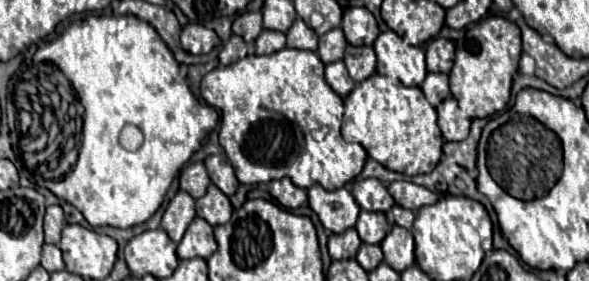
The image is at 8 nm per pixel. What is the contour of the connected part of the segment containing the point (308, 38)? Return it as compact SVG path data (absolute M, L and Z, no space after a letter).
M298 17L298 19L294 21L294 25L288 29L286 37L288 37L288 47L294 47L294 49L316 51L316 47L318 47L318 35L316 35L314 29L310 29L300 17Z

